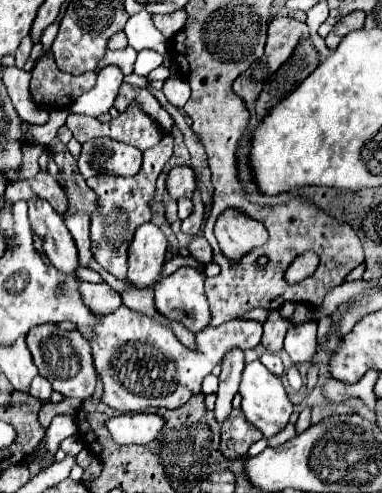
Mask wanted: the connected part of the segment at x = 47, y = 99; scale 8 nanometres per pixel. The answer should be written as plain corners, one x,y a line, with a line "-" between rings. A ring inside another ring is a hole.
52,55
40,57
32,71
32,83
30,83
32,101
44,107
62,109
62,97
79,97
81,93
93,87
96,79
95,71
74,77
70,73
62,73
56,67

